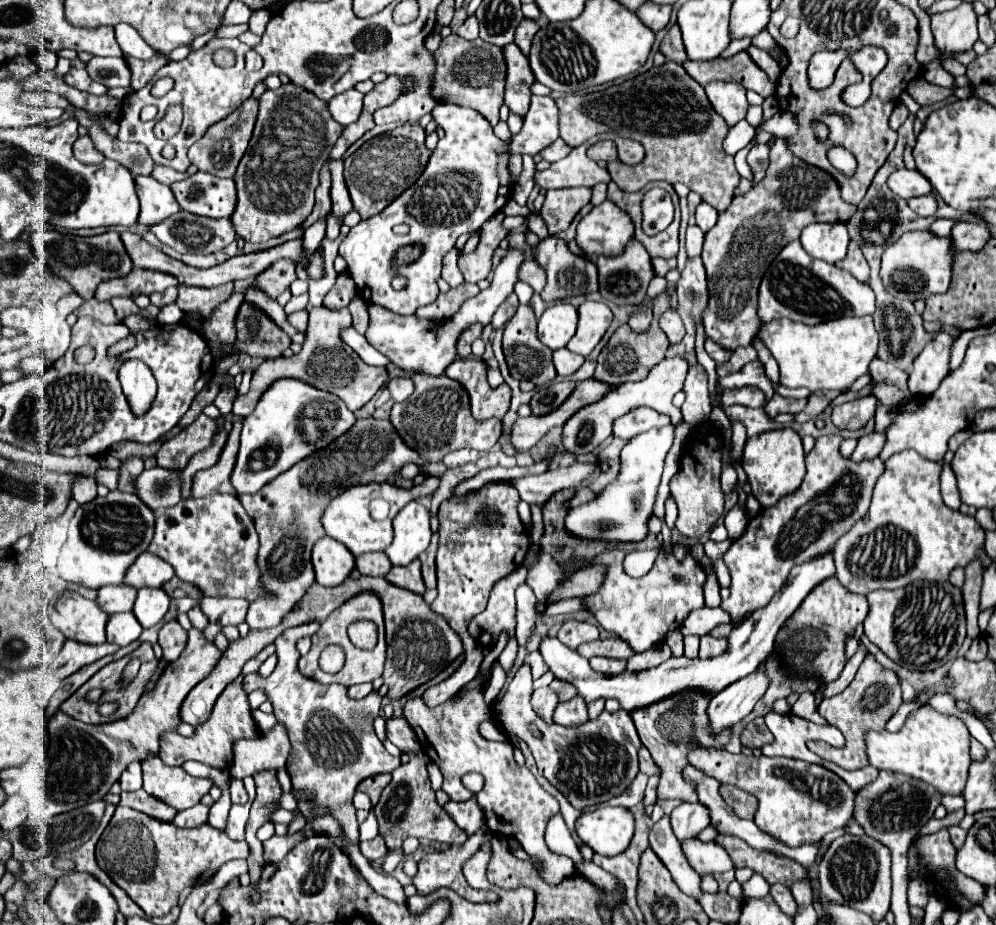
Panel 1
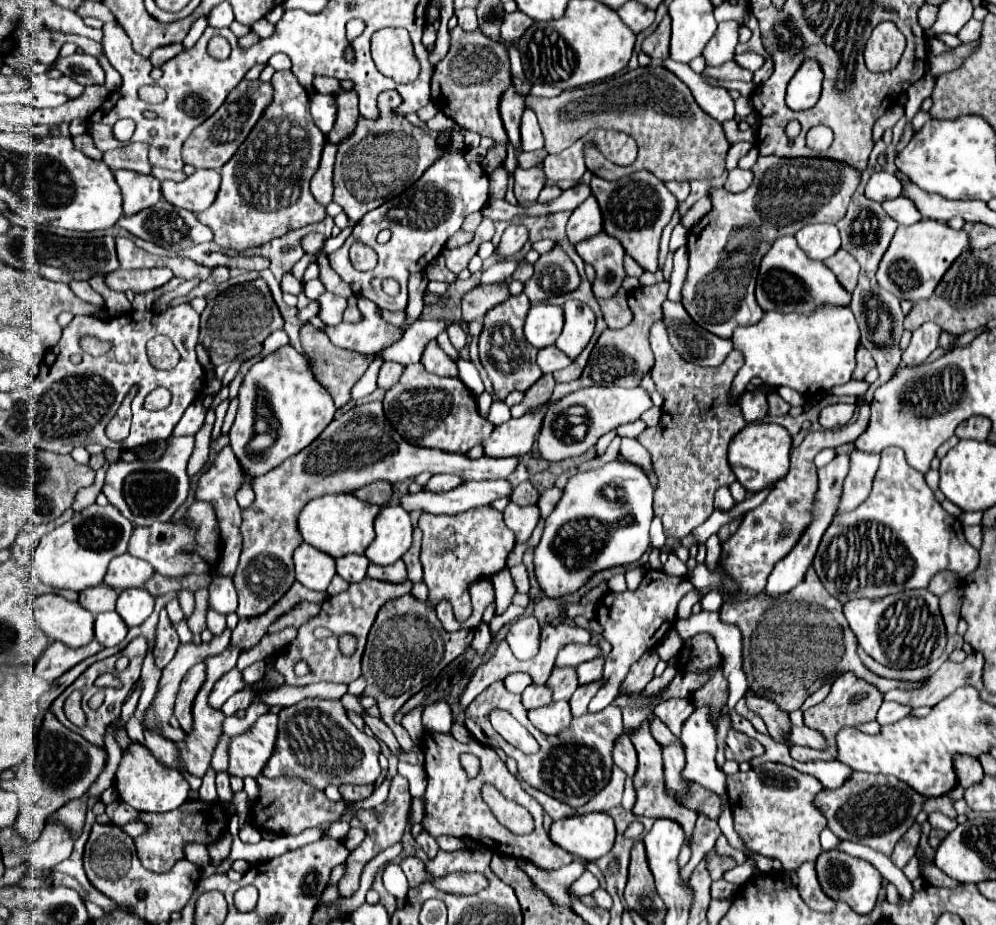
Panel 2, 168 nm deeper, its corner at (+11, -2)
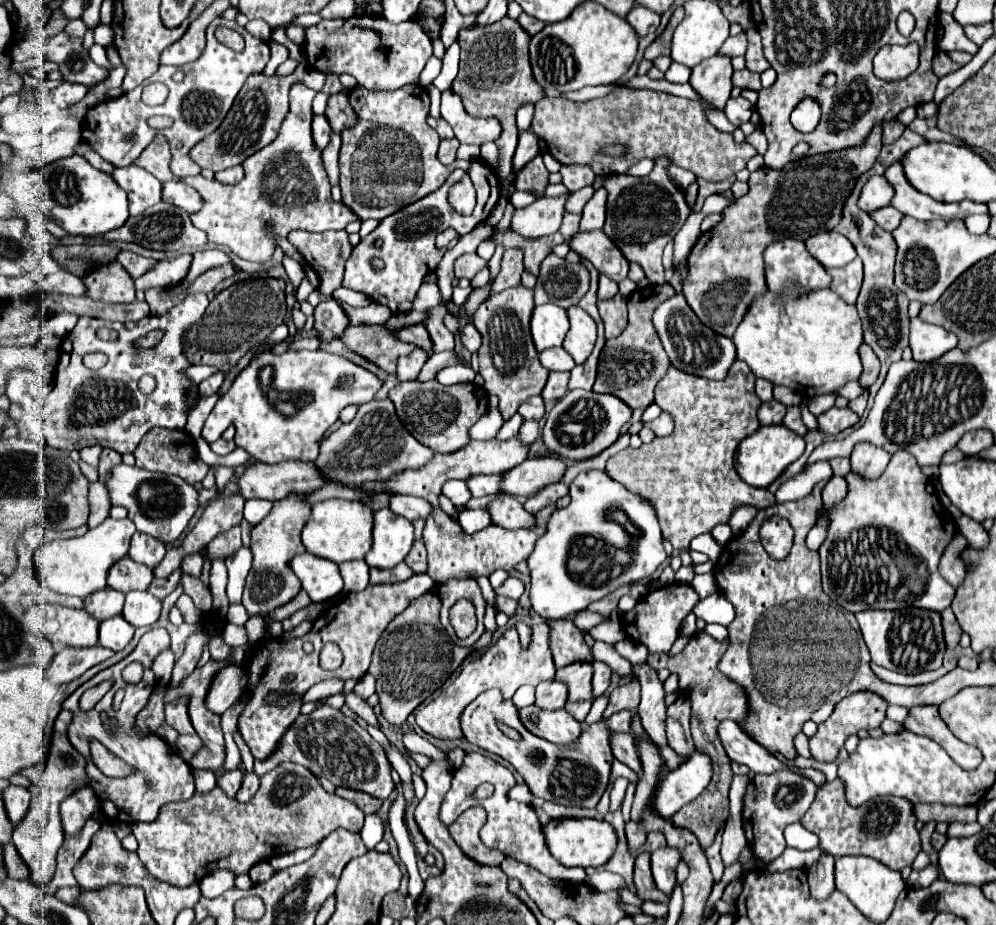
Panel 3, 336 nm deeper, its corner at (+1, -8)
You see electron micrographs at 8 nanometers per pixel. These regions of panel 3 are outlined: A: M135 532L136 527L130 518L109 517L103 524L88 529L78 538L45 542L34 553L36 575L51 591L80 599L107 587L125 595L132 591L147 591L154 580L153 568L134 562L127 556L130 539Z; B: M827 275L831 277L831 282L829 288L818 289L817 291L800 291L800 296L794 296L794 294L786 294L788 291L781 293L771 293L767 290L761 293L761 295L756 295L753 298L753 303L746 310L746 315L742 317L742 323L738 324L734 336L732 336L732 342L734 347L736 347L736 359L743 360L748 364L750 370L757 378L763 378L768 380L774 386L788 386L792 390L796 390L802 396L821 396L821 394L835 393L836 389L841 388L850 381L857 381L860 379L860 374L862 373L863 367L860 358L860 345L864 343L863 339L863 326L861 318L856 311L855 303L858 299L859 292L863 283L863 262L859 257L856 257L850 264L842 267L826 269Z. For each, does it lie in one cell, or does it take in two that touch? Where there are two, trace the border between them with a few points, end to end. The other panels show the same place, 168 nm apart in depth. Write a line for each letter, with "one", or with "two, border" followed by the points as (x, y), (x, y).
A: two, border (126, 556), (121, 557), (107, 571), (107, 586)
B: two, border (828, 288), (848, 303), (854, 305)

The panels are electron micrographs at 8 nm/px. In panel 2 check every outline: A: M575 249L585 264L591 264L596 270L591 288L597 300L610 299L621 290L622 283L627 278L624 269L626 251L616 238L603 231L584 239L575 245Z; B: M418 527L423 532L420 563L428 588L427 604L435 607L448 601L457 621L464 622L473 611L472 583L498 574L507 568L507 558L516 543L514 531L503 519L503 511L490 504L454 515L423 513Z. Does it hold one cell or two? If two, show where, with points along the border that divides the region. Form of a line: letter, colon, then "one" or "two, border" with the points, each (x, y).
A: one
B: one

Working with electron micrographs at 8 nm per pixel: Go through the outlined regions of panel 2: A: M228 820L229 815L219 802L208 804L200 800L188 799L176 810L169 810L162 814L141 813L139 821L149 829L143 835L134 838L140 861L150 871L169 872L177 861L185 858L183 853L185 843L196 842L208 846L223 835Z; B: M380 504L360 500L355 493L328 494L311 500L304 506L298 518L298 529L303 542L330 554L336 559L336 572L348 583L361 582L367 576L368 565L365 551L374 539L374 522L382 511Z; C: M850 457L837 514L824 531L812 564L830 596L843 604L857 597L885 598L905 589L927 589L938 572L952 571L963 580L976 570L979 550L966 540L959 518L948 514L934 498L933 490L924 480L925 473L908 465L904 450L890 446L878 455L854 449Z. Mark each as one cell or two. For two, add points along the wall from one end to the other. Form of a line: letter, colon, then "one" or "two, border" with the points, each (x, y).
A: one
B: two, border (364, 555), (360, 553), (346, 553), (336, 559)
C: two, border (881, 455), (871, 488), (865, 499), (853, 509), (837, 513)

